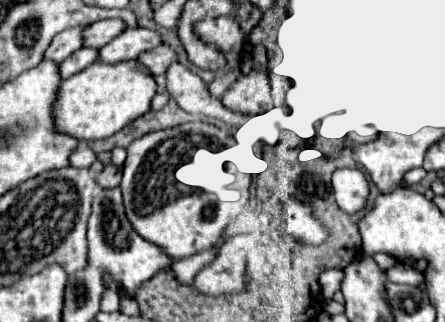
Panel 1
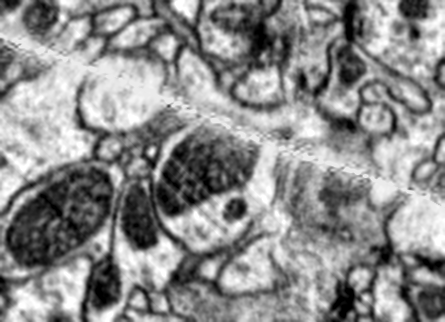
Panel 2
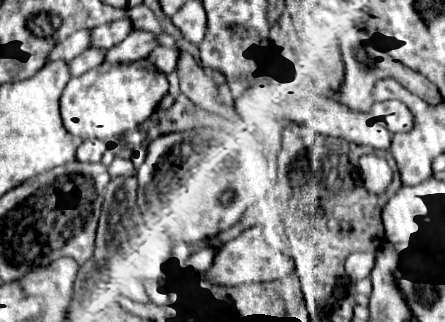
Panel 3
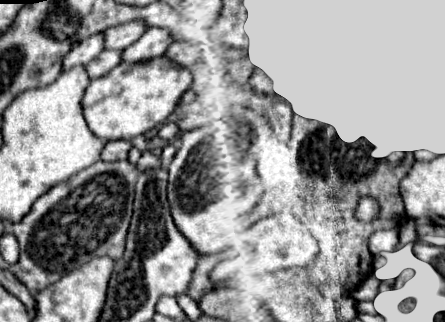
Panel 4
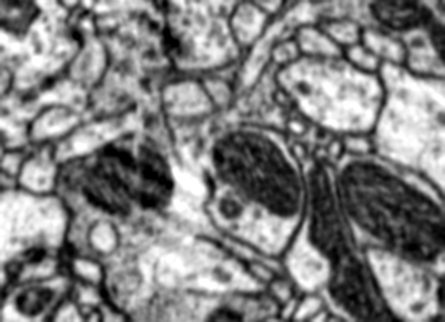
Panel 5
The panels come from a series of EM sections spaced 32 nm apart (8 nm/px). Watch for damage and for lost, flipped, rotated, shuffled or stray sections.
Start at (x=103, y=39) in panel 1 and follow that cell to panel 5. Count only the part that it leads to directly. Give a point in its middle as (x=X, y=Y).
(x=343, y=32)

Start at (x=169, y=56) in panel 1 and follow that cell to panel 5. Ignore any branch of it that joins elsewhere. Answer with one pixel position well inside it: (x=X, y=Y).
(x=283, y=53)

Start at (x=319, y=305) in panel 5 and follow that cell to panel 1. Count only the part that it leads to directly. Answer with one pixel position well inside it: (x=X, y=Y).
(x=111, y=302)

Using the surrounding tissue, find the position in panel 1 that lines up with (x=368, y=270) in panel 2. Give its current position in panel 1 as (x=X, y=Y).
(x=340, y=271)

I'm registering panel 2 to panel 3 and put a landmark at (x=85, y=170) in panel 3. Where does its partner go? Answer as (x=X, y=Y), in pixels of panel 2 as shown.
(x=100, y=167)

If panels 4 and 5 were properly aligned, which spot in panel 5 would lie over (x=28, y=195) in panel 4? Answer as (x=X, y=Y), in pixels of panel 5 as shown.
(x=442, y=181)

